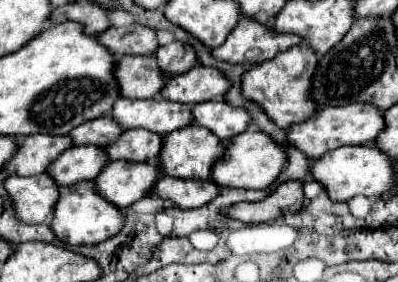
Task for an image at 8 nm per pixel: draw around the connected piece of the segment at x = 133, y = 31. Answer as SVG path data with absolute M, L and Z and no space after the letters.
M144 25L108 27L96 37L112 55L152 55L158 49L156 31Z

